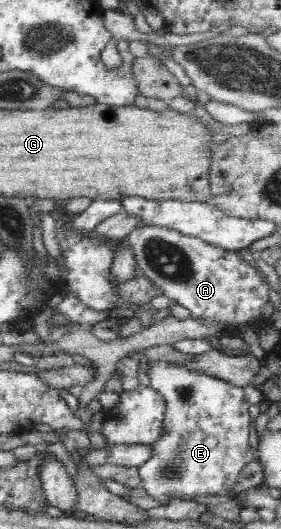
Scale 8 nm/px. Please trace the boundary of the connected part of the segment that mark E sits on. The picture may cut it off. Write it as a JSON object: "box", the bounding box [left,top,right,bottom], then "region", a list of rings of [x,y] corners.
{"box":[138,361,257,505],"region":[[[151,361],[148,377],[150,386],[167,400],[165,435],[151,445],[155,448],[155,457],[143,463],[138,471],[148,495],[157,499],[161,505],[167,505],[169,501],[188,500],[196,495],[227,494],[234,486],[242,467],[253,461],[257,454],[248,442],[253,408],[245,398],[244,387],[169,361]]]}

